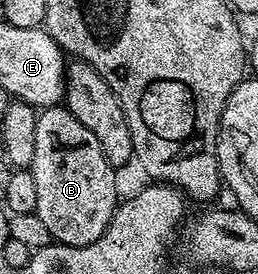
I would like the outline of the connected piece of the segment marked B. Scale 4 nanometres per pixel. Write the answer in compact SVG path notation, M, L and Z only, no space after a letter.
M64 106L44 108L38 112L38 121L36 122L36 154L34 155L32 171L36 178L36 212L40 218L40 222L44 222L44 226L48 226L48 234L50 235L51 241L59 244L67 244L68 246L88 246L92 242L96 242L96 238L100 238L100 234L104 234L104 230L112 218L114 209L117 208L120 203L118 180L114 177L116 168L115 165L108 162L108 158L104 158L104 150L100 150L100 142L96 142L96 137L93 136L92 130L88 130L88 126L80 126L77 118Z

